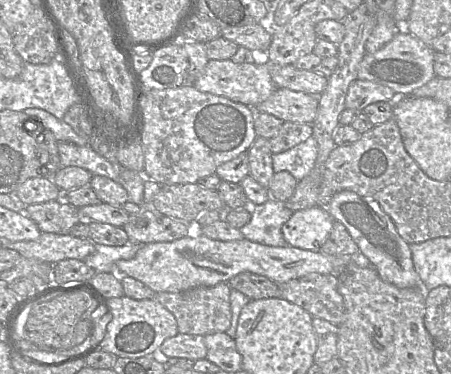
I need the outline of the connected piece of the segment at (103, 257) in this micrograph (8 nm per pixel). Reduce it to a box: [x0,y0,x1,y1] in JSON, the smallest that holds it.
[83,241,145,272]

